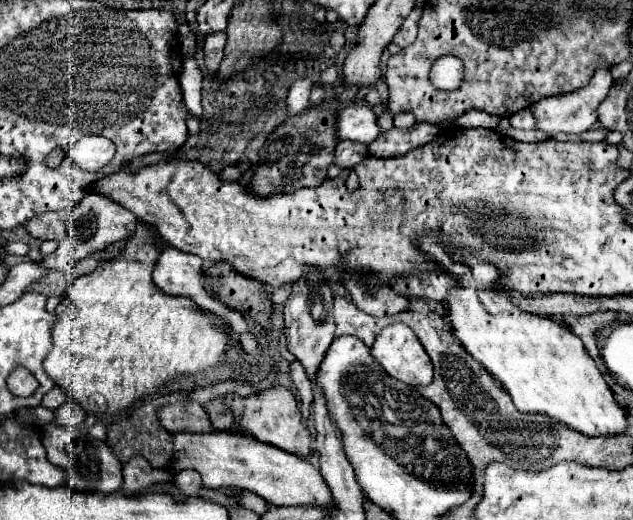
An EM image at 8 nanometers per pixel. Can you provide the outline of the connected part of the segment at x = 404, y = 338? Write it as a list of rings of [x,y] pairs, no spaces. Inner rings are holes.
[[[393,322],[389,326],[385,326],[373,346],[371,346],[371,354],[377,358],[377,362],[387,370],[387,374],[391,374],[393,378],[405,382],[405,384],[411,384],[411,386],[425,386],[431,382],[433,378],[433,364],[425,352],[425,348],[421,346],[419,338],[415,336],[415,332],[403,324],[403,322]]]

